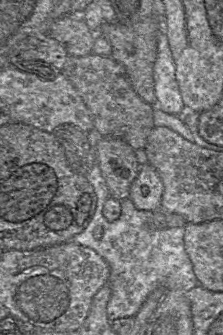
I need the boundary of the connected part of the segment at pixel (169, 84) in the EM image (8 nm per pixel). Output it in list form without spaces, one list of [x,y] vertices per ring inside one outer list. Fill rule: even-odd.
[[[164,32],[158,34],[157,57],[153,66],[154,93],[157,107],[165,113],[182,116],[186,107],[175,76],[176,67]]]

